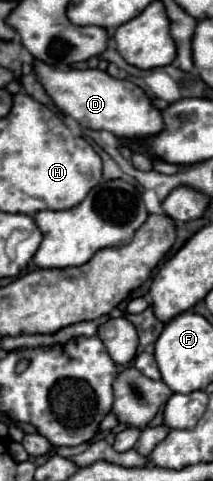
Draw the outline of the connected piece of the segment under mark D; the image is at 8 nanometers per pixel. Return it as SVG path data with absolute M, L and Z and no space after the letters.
M34 60L36 80L44 86L46 94L54 100L54 104L70 118L78 120L84 128L92 130L108 130L114 136L132 136L144 138L160 132L164 128L160 112L152 106L150 98L144 90L128 80L116 80L98 68L88 70L60 70L50 68L42 60Z

